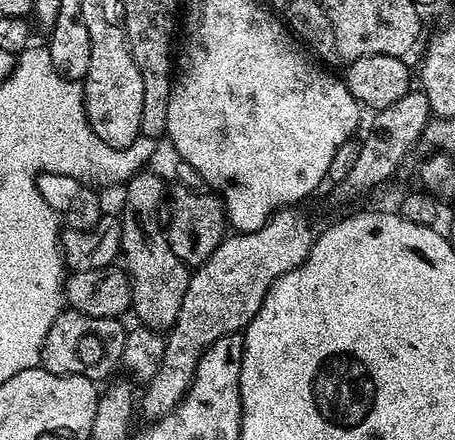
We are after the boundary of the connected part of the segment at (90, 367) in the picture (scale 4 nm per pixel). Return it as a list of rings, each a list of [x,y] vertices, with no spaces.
[[[64,310],[52,322],[45,346],[42,347],[41,367],[61,376],[87,376],[95,382],[102,382],[122,363],[127,329],[118,318],[92,318],[73,310]]]

